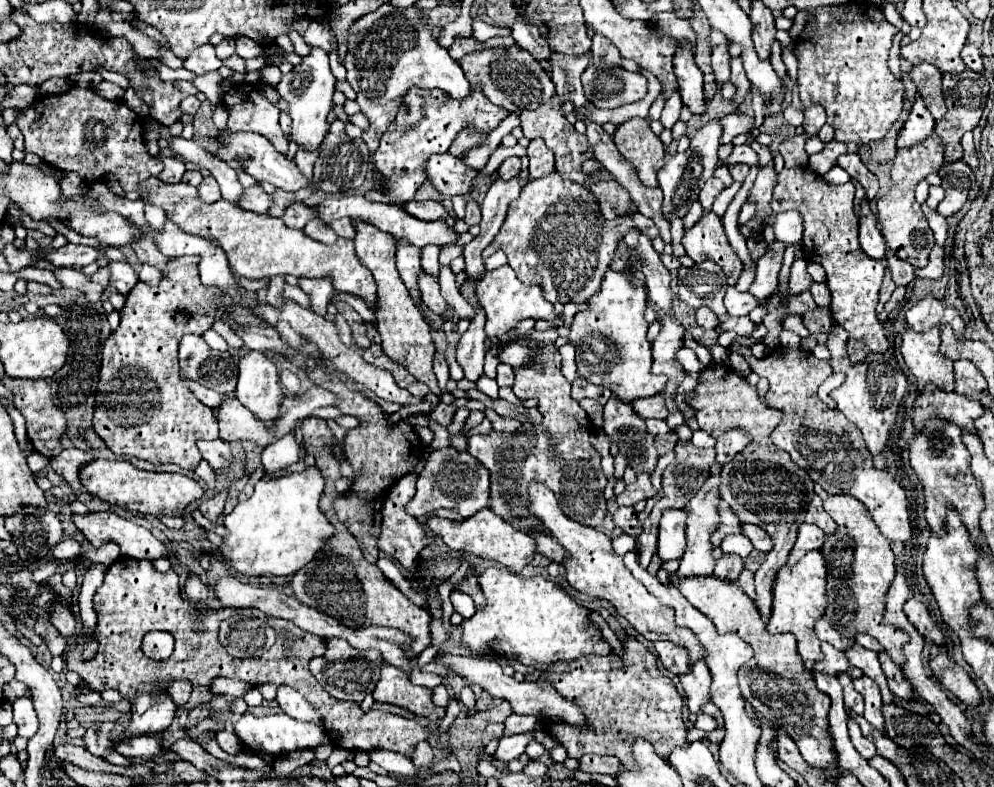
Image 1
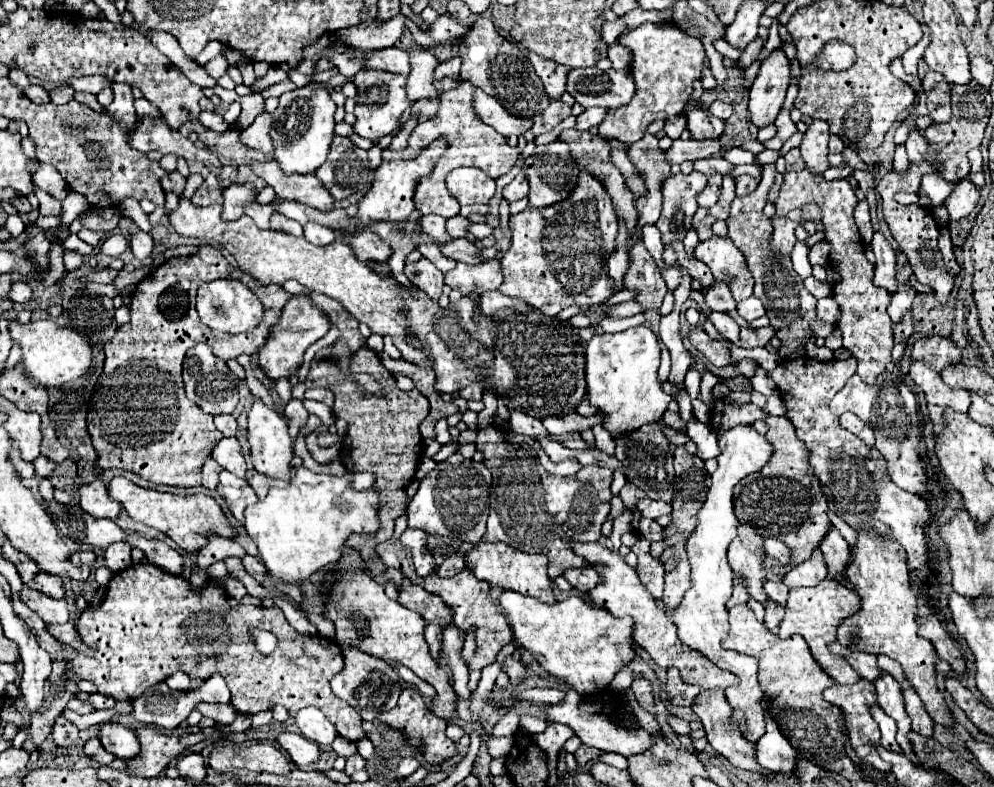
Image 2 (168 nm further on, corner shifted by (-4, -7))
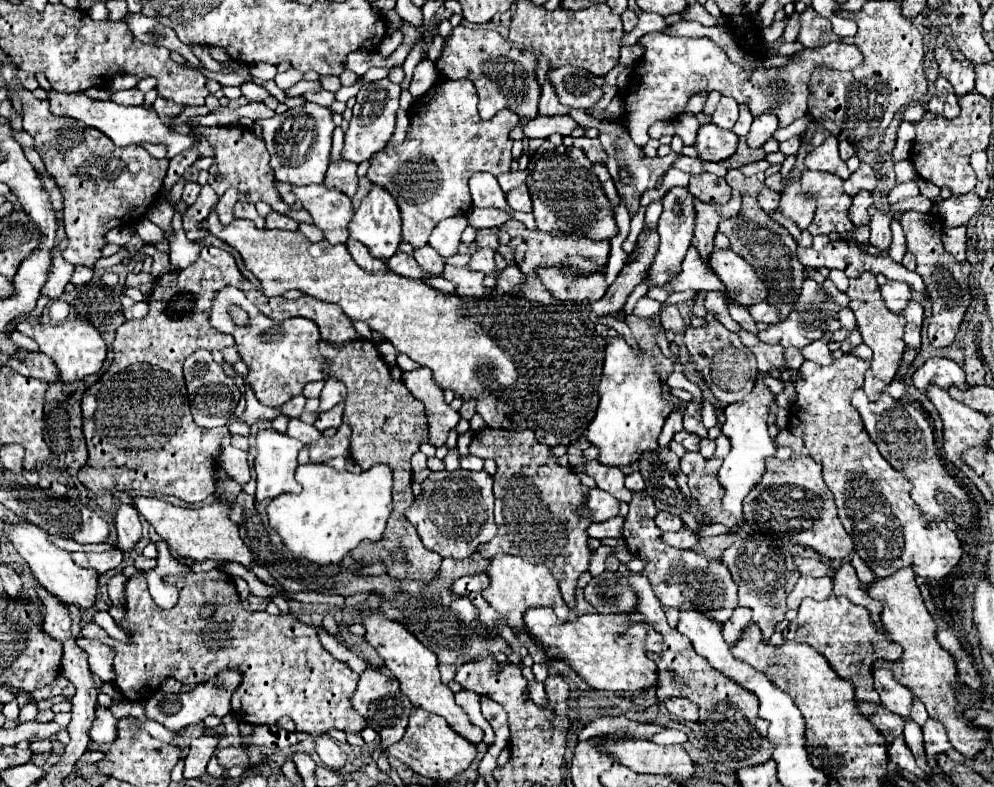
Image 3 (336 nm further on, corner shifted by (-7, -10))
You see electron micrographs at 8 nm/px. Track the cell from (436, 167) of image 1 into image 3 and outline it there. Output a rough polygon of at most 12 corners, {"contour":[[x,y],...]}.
{"contour":[[490,172],[470,178],[472,206],[508,208],[506,196]]}

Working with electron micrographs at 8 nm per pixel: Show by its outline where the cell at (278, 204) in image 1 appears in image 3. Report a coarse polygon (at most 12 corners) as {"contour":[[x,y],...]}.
{"contour":[[236,202],[234,216],[252,220],[264,228],[264,218],[256,212],[254,204]]}

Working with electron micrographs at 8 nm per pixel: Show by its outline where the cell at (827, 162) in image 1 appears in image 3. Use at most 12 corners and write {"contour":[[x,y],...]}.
{"contour":[[864,162],[844,180],[844,192],[876,188],[876,174]]}

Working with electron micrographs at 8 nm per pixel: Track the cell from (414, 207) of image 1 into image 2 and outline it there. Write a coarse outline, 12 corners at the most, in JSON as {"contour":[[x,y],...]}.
{"contour":[[423,217],[423,231],[437,243],[449,243],[453,237],[445,231],[445,217]]}

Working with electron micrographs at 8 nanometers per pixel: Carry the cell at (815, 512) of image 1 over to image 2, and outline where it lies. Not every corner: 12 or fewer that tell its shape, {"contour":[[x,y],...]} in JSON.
{"contour":[[835,527],[819,549],[825,553],[829,575],[845,581],[849,545]]}

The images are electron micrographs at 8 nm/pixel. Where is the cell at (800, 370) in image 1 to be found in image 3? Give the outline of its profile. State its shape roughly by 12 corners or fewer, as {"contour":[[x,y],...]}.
{"contour":[[804,362],[788,428],[822,464],[876,576],[944,578],[956,532],[924,518],[850,406],[868,364]]}

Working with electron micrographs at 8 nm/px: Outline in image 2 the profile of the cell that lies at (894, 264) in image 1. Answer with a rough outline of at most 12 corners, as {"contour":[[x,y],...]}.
{"contour":[[901,287],[889,305],[893,323],[913,311],[915,289]]}

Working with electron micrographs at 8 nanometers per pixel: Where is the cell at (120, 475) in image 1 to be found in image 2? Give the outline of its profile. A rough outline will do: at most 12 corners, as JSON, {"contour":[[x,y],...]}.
{"contour":[[113,477],[109,497],[185,553],[237,537],[219,503]]}

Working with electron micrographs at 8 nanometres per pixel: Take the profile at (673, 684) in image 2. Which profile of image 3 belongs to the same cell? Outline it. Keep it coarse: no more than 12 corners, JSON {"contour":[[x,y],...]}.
{"contour":[[686,698],[664,704],[678,720],[698,720],[698,706]]}

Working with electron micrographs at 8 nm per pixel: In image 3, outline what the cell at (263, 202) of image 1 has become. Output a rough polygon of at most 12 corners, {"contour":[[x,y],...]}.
{"contour":[[236,188],[226,190],[218,200],[222,224],[234,220],[234,204],[238,202]]}

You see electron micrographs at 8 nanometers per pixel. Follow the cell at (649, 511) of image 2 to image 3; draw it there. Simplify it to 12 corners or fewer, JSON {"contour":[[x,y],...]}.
{"contour":[[658,512],[654,522],[664,532],[678,532],[684,528],[678,516]]}

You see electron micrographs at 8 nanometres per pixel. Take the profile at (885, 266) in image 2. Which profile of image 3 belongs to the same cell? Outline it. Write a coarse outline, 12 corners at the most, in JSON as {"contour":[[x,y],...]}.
{"contour":[[888,280],[880,286],[886,306],[902,312],[910,300],[910,286]]}

